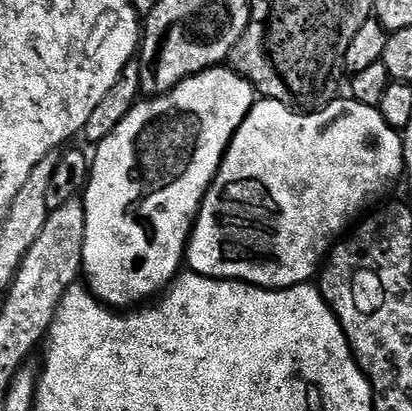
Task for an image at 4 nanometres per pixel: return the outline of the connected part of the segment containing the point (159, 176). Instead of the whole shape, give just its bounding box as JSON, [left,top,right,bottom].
[82,70,253,308]

